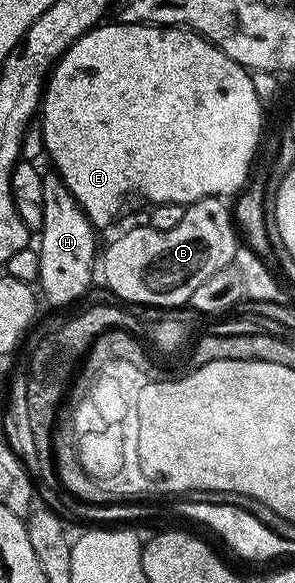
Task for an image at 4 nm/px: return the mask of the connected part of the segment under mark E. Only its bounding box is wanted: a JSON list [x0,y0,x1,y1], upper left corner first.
[38,23,264,227]

